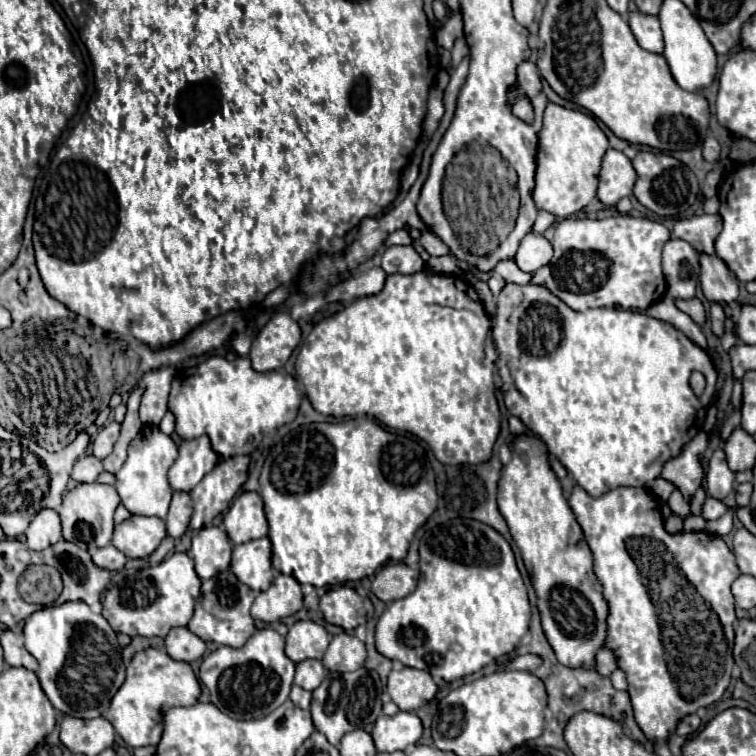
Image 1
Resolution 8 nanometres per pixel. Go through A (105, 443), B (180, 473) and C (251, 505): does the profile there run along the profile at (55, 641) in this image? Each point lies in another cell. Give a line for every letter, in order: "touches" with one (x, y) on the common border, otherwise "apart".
A: apart
B: apart
C: apart

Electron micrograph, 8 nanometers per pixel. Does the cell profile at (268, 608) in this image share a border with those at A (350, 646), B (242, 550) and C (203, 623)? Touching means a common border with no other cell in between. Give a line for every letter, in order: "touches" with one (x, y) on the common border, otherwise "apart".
A: apart
B: touches (269, 586)
C: touches (250, 608)

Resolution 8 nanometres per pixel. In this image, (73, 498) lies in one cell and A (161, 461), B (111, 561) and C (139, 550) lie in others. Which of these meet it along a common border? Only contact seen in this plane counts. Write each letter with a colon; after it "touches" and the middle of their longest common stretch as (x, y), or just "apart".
A: touches (117, 493)
B: touches (101, 546)
C: touches (112, 533)

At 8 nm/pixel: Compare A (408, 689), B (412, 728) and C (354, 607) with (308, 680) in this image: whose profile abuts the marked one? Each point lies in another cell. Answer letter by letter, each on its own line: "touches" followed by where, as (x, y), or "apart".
A: apart
B: apart
C: apart

